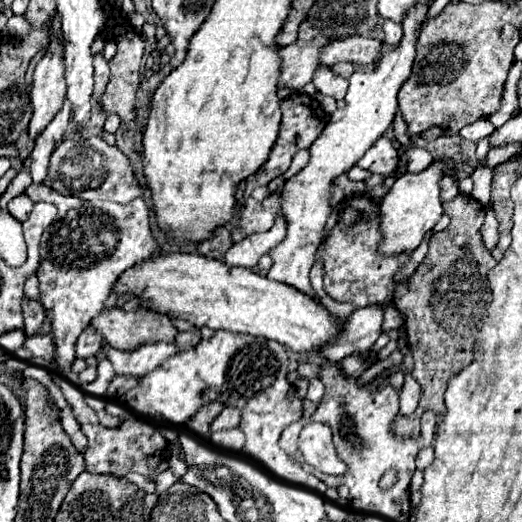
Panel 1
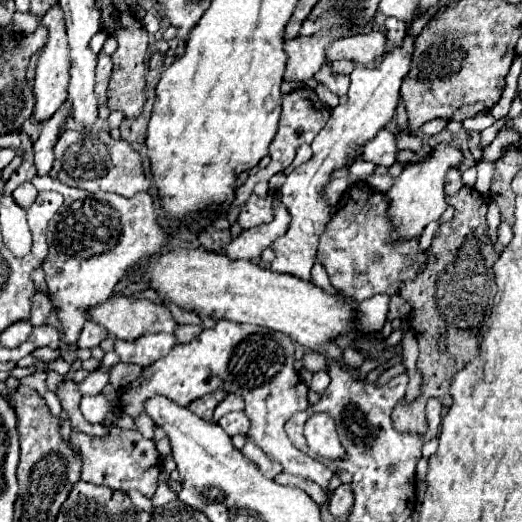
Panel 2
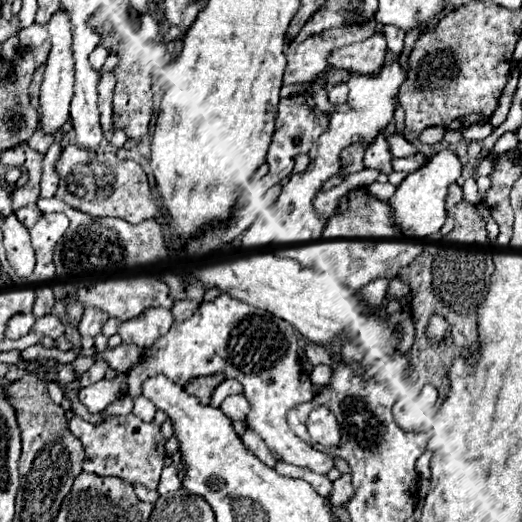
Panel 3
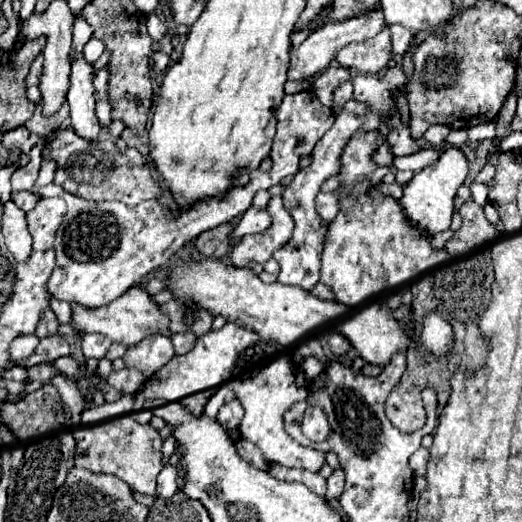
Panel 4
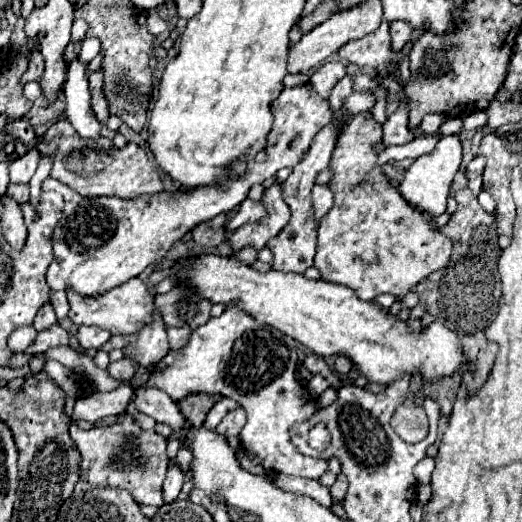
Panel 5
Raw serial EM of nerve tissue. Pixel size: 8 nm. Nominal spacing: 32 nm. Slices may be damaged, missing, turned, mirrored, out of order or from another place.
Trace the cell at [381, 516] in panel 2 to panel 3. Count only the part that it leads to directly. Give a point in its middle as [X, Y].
[383, 459]

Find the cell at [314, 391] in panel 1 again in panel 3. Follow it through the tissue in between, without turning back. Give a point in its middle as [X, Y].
[322, 375]

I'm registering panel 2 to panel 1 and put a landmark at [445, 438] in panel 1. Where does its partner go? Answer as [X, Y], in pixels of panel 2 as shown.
[450, 427]

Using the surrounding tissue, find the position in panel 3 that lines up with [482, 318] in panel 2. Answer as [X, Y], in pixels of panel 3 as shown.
[478, 299]

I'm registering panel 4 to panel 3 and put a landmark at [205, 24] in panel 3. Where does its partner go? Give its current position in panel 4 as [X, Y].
[209, 25]

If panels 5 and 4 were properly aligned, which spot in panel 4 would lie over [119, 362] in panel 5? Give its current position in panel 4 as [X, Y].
[123, 371]

